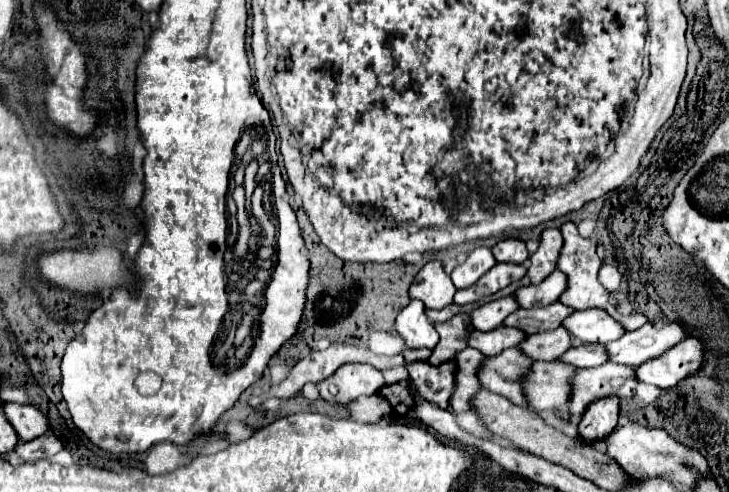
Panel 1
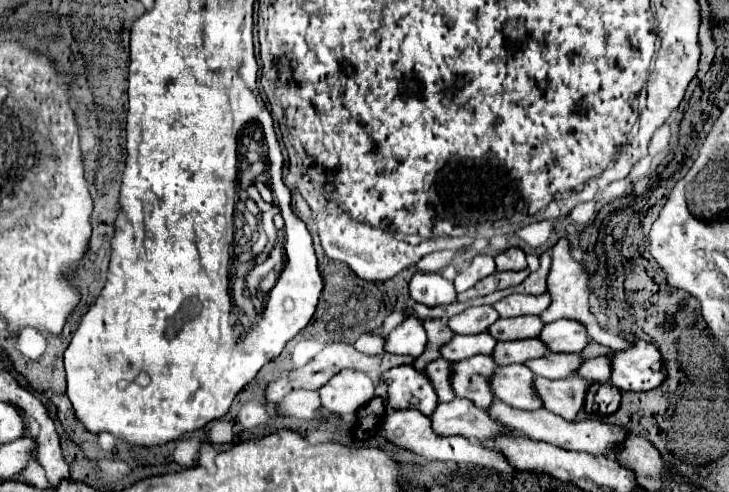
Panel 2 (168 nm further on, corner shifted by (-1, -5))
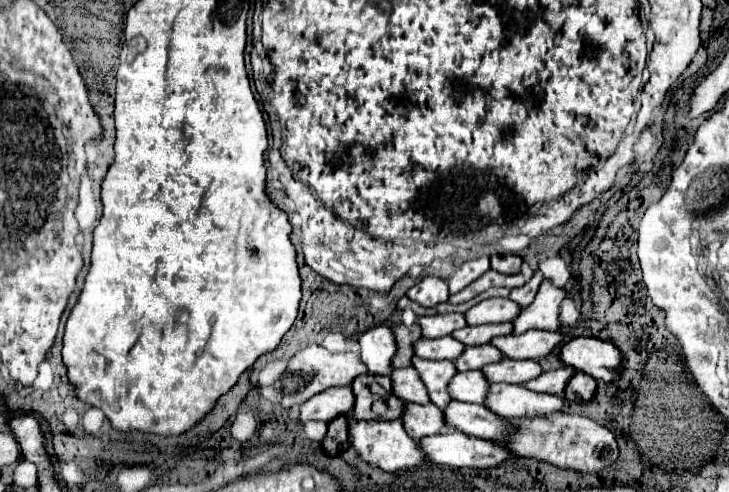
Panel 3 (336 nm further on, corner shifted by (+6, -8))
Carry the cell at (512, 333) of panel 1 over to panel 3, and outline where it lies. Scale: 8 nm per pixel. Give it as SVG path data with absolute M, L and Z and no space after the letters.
M442 336L434 340L420 338L418 342L414 342L414 354L426 360L456 360L462 350L464 346L458 344L458 340L454 340L452 336Z

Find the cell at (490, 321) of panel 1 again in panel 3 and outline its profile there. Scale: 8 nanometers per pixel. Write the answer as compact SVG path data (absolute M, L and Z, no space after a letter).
M436 314L436 316L422 316L418 318L424 338L442 338L450 332L466 326L464 314Z

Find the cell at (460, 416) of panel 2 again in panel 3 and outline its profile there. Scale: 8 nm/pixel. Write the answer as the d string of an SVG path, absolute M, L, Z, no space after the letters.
M404 404L402 424L406 434L414 440L420 440L422 436L430 436L446 428L446 424L442 424L442 410L434 408L434 404Z

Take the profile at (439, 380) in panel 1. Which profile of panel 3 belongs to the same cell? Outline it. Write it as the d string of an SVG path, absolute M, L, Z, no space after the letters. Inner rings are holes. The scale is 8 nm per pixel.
M358 376L350 384L354 392L354 408L350 412L352 420L394 420L402 416L402 400L390 392L390 380L386 376ZM382 398L388 404L384 414L372 410L372 402Z

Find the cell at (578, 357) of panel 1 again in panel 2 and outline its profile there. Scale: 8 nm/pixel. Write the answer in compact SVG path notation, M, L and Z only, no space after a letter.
M547 353L545 357L527 361L525 365L531 367L533 373L539 377L561 379L561 377L569 377L569 375L577 373L579 367L583 365L583 361L585 359L577 353Z

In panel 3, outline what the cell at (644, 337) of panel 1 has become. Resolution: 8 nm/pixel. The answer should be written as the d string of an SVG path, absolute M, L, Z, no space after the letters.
M560 368L560 370L550 370L542 372L542 376L528 380L524 388L534 390L534 392L546 392L546 394L556 394L562 396L562 388L566 386L566 380L570 378L570 372L576 372L574 368Z

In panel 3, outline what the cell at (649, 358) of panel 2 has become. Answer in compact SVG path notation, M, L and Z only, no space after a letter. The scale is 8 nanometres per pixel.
M572 338L568 342L562 344L562 348L558 350L558 358L566 364L572 366L596 380L614 380L614 372L618 372L618 348L614 348L614 344L598 340L598 338Z

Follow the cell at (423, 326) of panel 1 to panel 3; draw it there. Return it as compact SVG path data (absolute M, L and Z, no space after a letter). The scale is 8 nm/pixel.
M380 324L370 330L366 330L360 338L360 360L366 364L368 376L380 376L382 372L390 372L390 360L396 352L394 334L390 332L390 326Z

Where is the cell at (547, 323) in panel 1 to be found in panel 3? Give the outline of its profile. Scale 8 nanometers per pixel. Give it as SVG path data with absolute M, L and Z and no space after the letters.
M510 322L484 324L484 326L466 326L466 328L460 328L460 330L452 332L450 336L456 338L458 342L462 342L464 346L480 346L480 344L488 344L492 338L504 336L504 334L512 334L512 324Z

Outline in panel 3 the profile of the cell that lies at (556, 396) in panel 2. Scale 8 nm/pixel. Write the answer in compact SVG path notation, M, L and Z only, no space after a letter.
M492 384L482 406L500 418L546 416L562 408L562 398L526 392L518 384Z

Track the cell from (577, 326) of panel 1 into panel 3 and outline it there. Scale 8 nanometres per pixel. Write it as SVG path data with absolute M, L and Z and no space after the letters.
M530 330L520 336L508 334L490 340L494 348L502 352L504 358L512 360L536 360L550 354L556 346L562 344L560 332L546 332L546 330Z

